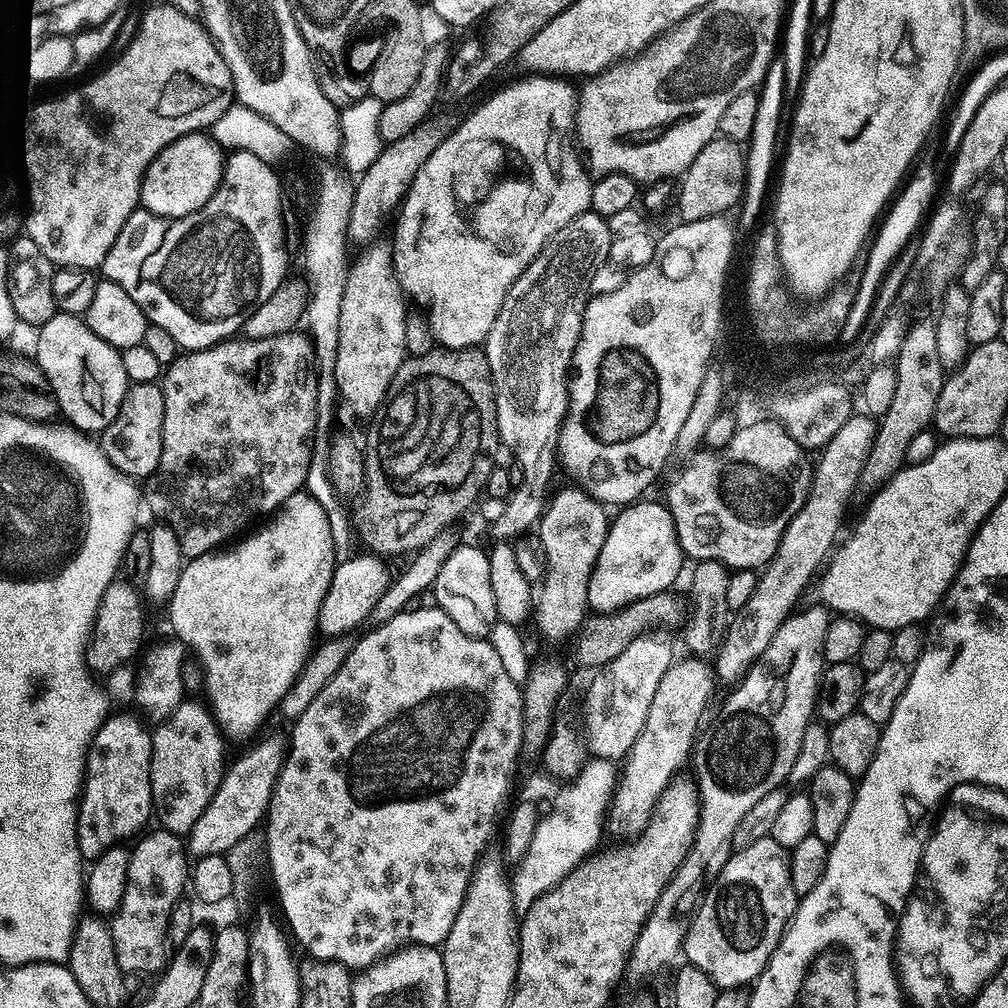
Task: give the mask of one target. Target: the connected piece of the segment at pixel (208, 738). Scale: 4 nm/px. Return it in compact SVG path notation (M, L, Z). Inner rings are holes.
M184 698L168 717L155 725L152 732L150 790L155 819L160 819L159 827L167 832L187 834L201 817L226 771L223 739L225 737L212 715L211 707L190 698Z

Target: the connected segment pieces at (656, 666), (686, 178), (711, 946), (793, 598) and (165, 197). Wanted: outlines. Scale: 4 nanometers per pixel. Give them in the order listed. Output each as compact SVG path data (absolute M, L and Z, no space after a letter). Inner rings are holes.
M641 634L618 654L609 664L604 665L595 673L592 686L588 690L588 710L586 712L586 747L593 757L613 762L623 761L628 751L634 746L634 738L642 734L642 726L646 726L646 714L650 711L650 702L654 698L654 690L658 690L658 682L662 682L662 674L674 663L672 648L664 636Z
M718 136L714 140L712 140L710 143L708 143L706 146L702 148L702 151L694 162L691 163L691 166L688 167L687 171L684 173L684 175L681 177L680 183L680 190L678 192L678 214L677 216L682 222L696 222L696 221L702 221L704 218L708 217L714 217L714 216L721 216L725 215L726 213L730 212L730 208L733 206L733 208L741 201L741 197L743 195L743 189L744 189L744 162L745 162L745 155L743 152L743 149L739 146L733 143L732 140L728 140L724 137Z
M758 838L746 850L733 852L726 866L708 885L697 909L692 914L688 933L684 936L682 956L687 963L698 966L713 980L717 989L742 988L751 985L762 974L774 954L778 942L784 937L788 922L796 912L798 897L790 882L789 849L778 846L774 838Z
M852 414L834 438L819 449L820 461L817 464L815 461L812 468L812 485L806 502L802 502L802 510L790 518L790 526L786 526L778 542L778 550L759 573L746 606L739 608L729 619L723 640L714 652L714 676L719 683L721 680L727 686L735 686L744 679L762 650L770 646L770 638L778 634L778 626L782 626L784 619L791 616L801 603L799 600L804 587L811 580L813 583L814 577L829 559L841 535L840 527L844 524L848 503L856 487L861 487L860 475L876 437L876 425L877 421L867 414Z
M191 132L166 146L150 162L144 171L140 187L140 204L143 211L163 216L166 220L177 220L198 211L218 190L220 180L224 177L223 152L204 132Z

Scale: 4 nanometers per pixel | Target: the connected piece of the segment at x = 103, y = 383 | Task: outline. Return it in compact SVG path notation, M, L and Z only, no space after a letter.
M61 311L43 324L35 336L34 363L50 382L60 412L69 420L67 423L84 434L104 432L106 426L114 422L122 406L122 398L130 387L121 349L110 346L110 342L102 342L83 318Z

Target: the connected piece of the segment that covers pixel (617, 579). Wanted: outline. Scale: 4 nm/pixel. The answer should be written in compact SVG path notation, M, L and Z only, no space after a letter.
M641 498L627 506L621 507L620 512L611 517L606 534L606 542L602 542L602 552L590 574L588 587L588 606L593 613L613 612L630 602L638 602L647 596L659 592L667 592L673 586L680 567L686 564L686 557L676 541L676 531L672 522L672 515L663 503L655 504L649 498Z

